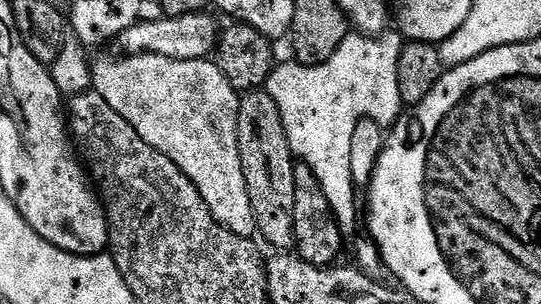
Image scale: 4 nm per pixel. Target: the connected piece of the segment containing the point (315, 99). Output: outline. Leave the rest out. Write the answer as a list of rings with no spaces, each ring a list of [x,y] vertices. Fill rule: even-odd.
[[[387,30],[379,36],[351,34],[344,38],[344,42],[340,42],[336,54],[332,54],[332,58],[328,58],[322,64],[279,63],[270,71],[264,85],[264,91],[270,95],[272,102],[276,102],[276,107],[280,110],[290,148],[301,163],[312,166],[312,174],[316,174],[320,190],[324,190],[324,198],[328,198],[328,206],[332,206],[332,214],[343,237],[346,238],[350,238],[358,228],[359,189],[352,176],[352,134],[355,133],[356,124],[361,119],[374,119],[380,125],[392,126],[398,121],[398,117],[403,115],[400,86],[396,86],[396,66],[400,62],[403,43],[403,37],[394,30]]]

